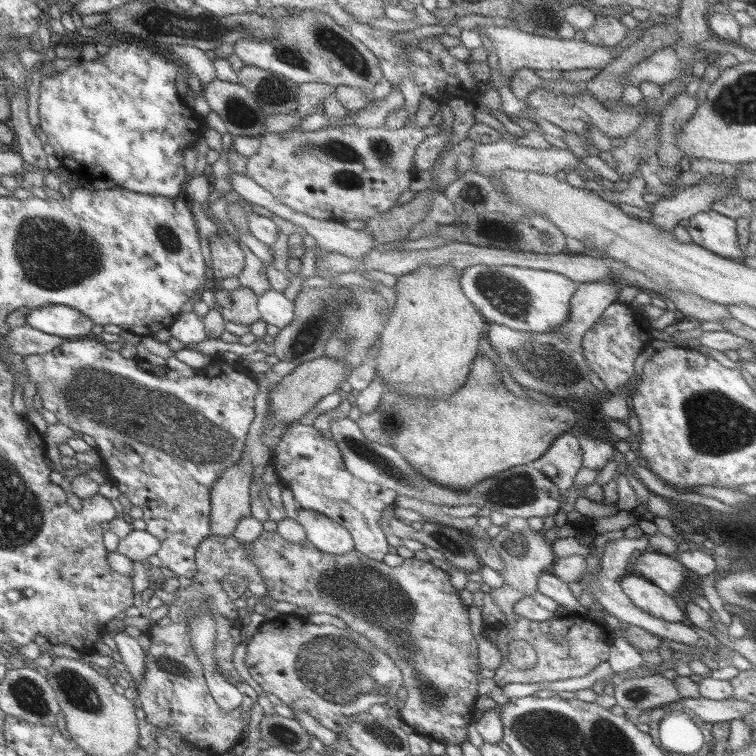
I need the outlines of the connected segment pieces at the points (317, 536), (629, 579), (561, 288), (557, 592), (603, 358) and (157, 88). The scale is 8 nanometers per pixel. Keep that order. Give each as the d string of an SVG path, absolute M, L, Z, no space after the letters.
M297 508L297 521L305 530L305 538L326 554L343 555L354 550L349 530L323 514Z
M629 573L620 581L622 591L640 610L665 622L685 622L685 613L679 600L663 592L646 578Z
M477 264L461 271L460 286L488 325L504 325L520 332L545 333L558 328L567 321L571 296L577 289L577 282L547 270L520 268L517 266L488 266Z
M547 571L540 574L537 584L537 590L540 594L544 594L544 596L556 601L560 607L562 606L567 610L574 610L581 614L581 620L587 619L589 611L579 606L579 602L570 591L568 584L559 580L552 572Z
M617 300L604 309L602 316L583 336L583 355L589 369L606 386L606 395L617 395L620 387L626 387L630 382L635 381L637 376L634 371L634 361L638 354L653 342L652 330L649 320L636 310L635 304L626 304Z
M120 44L109 48L106 55L100 56L96 61L85 61L80 65L72 65L63 72L56 72L51 77L42 77L40 87L40 130L48 137L47 144L54 148L54 155L60 160L61 165L80 180L108 179L116 183L118 187L130 190L138 194L149 194L166 198L182 196L183 186L188 180L188 174L184 167L184 150L194 147L194 144L202 137L208 126L204 116L197 114L178 95L175 78L178 76L178 66L168 62L162 56L156 56L148 50L140 50L130 44Z

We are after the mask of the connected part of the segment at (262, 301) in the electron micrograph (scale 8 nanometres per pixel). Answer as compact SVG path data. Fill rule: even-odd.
M270 289L258 297L257 309L266 324L272 324L281 329L292 322L295 301L286 298L284 293Z

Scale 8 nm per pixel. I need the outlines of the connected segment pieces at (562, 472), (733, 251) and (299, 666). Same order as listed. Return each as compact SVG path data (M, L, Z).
M564 431L564 434L552 442L545 454L531 462L531 465L541 470L544 464L552 464L558 474L551 481L564 492L573 486L577 472L583 467L582 463L583 452L578 437L573 431Z
M710 209L695 214L689 222L686 230L692 243L726 259L746 257L745 249L740 247L736 221L732 217Z
M280 614L263 622L247 643L245 664L260 688L274 694L293 710L312 716L322 727L338 736L354 716L367 712L373 704L392 703L401 696L402 676L392 658L376 650L362 634L348 628L338 629L330 624L316 626L307 620L307 616Z

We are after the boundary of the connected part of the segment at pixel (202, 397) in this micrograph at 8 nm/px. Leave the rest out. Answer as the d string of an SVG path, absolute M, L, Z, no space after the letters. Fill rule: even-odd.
M76 338L75 340L64 341L58 348L46 354L33 354L22 357L24 368L28 372L29 382L36 385L38 396L42 400L42 406L50 412L58 415L59 422L71 428L75 433L84 434L94 446L101 457L103 466L109 474L108 481L112 482L124 494L133 506L142 509L144 515L142 519L146 523L146 532L153 534L160 539L160 548L156 551L156 556L162 561L163 567L171 570L183 582L192 580L195 576L197 566L195 563L195 554L197 546L208 536L211 535L210 513L211 502L209 494L212 485L218 480L220 473L229 466L235 465L244 453L244 444L250 423L254 420L254 397L258 393L258 384L254 376L245 368L244 363L238 363L236 368L230 366L223 358L213 357L208 370L194 369L194 376L189 378L181 377L176 370L170 370L167 366L158 366L145 364L138 358L128 359L122 357L120 352L109 350L105 344L96 341L96 339Z

